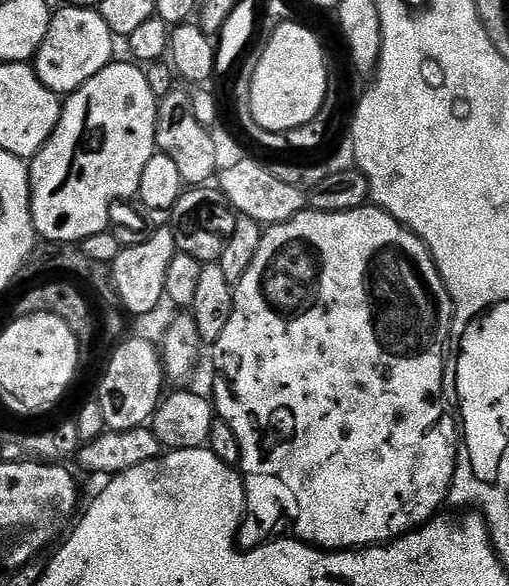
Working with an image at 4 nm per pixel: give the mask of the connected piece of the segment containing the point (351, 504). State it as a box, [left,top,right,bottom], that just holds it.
[213,203,459,544]

